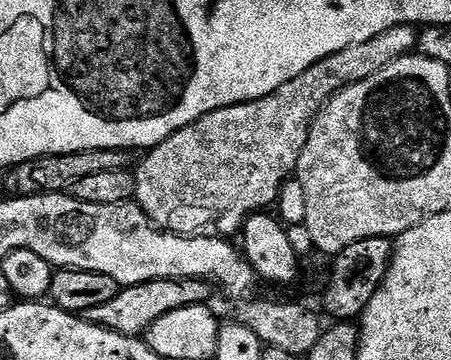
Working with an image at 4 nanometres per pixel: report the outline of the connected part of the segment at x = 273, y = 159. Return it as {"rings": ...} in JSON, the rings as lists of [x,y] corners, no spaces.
{"rings":[[[399,25],[390,31],[382,31],[382,35],[374,35],[374,39],[366,39],[366,43],[354,43],[350,47],[346,47],[342,51],[338,51],[334,55],[330,55],[326,59],[322,59],[318,63],[314,63],[314,67],[310,67],[306,71],[302,71],[302,75],[298,75],[293,81],[288,81],[282,87],[278,87],[276,93],[272,93],[269,97],[262,99],[254,99],[253,101],[243,101],[237,105],[230,107],[222,107],[218,111],[210,111],[206,116],[199,117],[194,123],[190,123],[186,127],[182,127],[174,135],[170,135],[162,143],[158,143],[153,149],[147,150],[143,154],[144,157],[140,161],[140,166],[135,166],[136,175],[136,196],[135,204],[140,206],[146,216],[152,221],[153,225],[161,231],[170,233],[179,233],[181,235],[204,235],[209,237],[231,238],[231,233],[239,234],[244,228],[244,221],[251,213],[258,213],[267,210],[269,207],[275,206],[280,199],[280,192],[284,189],[284,182],[289,180],[295,174],[296,164],[302,155],[302,147],[306,147],[306,139],[308,132],[312,126],[312,121],[320,110],[323,109],[328,98],[333,97],[339,89],[345,89],[347,85],[352,85],[355,81],[366,79],[370,75],[374,75],[378,71],[382,71],[382,67],[386,67],[392,61],[397,61],[400,57],[409,56],[416,49],[416,39],[418,29],[415,25]]]}

